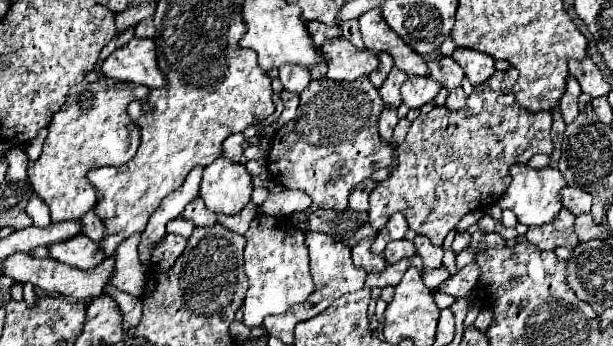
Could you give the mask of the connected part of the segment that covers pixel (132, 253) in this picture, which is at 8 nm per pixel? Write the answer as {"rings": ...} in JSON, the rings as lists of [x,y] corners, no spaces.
{"rings":[[[136,233],[120,243],[118,253],[116,253],[112,285],[128,291],[130,295],[140,297],[140,293],[144,291],[148,265],[142,265],[138,261],[138,243],[140,243],[140,235]]]}

